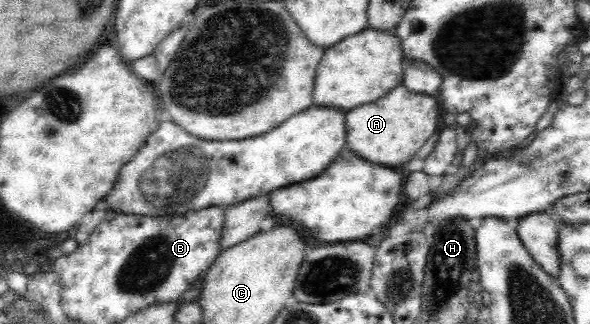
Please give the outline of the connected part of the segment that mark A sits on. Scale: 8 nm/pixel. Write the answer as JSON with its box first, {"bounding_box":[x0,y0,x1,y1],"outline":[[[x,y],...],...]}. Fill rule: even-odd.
{"bounding_box":[346,85,441,169],"outline":[[[404,85],[395,86],[382,98],[346,112],[347,146],[374,164],[404,169],[426,140],[440,128],[441,108],[434,95],[412,92]]]}

